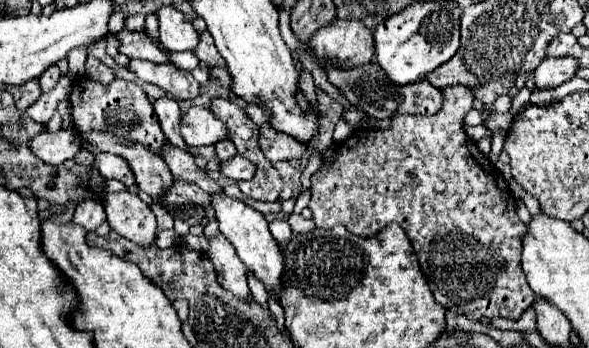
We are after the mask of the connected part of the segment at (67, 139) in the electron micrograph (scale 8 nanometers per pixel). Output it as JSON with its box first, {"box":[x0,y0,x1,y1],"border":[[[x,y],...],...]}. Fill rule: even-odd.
{"box":[30,129,80,165],"border":[[[60,129],[56,133],[40,133],[30,141],[32,153],[50,165],[62,165],[66,159],[74,159],[80,149],[80,135],[74,129]]]}

